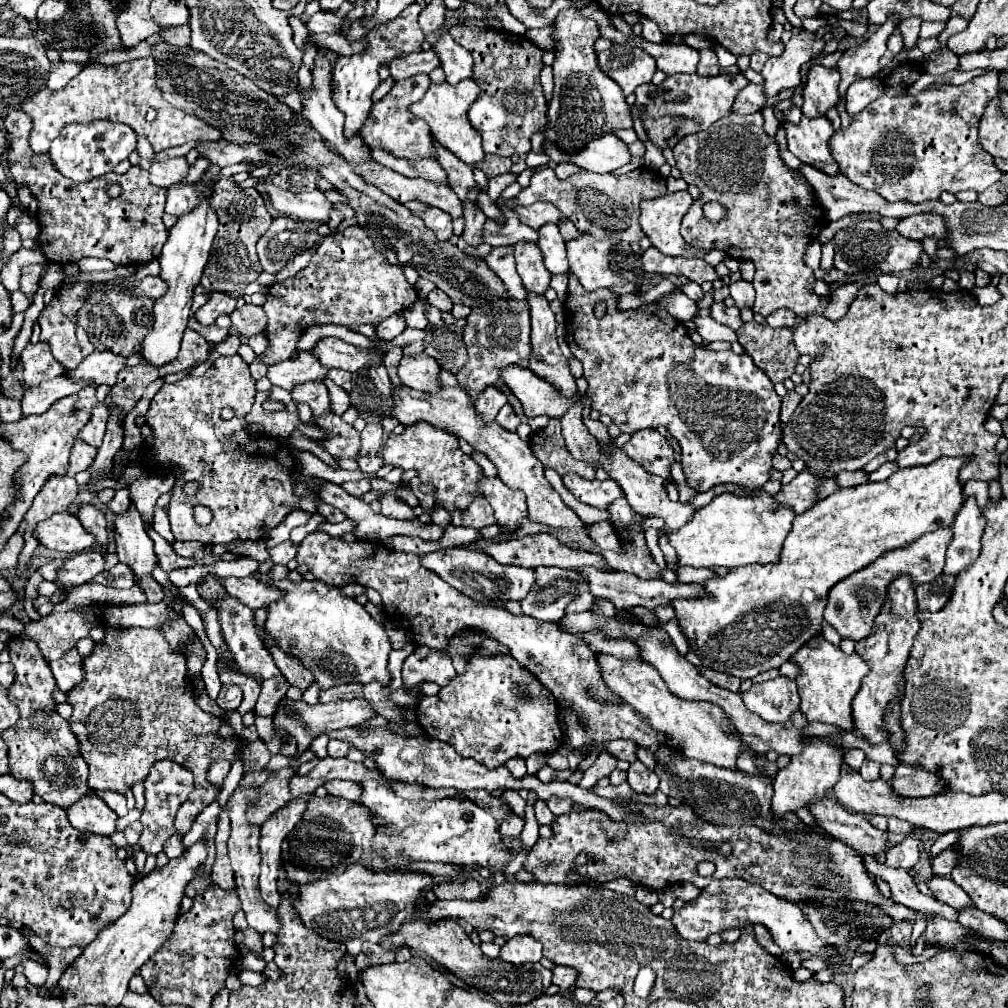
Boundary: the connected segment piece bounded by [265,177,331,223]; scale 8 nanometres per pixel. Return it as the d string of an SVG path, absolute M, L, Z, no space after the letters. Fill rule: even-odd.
M265 177L265 189L267 189L271 205L279 213L285 213L285 215L301 219L301 221L319 221L319 223L329 221L331 203L325 199L325 195L321 191L291 193L291 191L271 185L269 177Z

